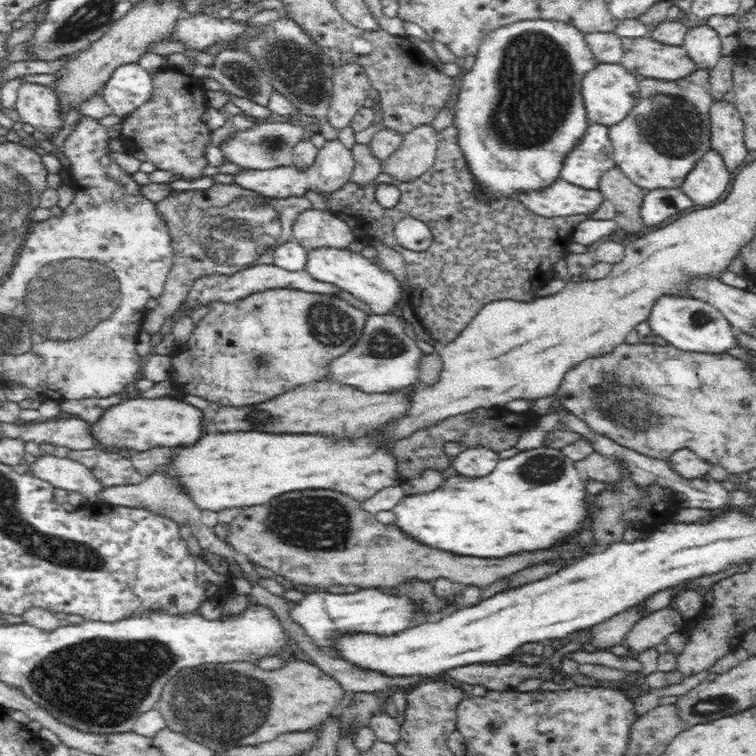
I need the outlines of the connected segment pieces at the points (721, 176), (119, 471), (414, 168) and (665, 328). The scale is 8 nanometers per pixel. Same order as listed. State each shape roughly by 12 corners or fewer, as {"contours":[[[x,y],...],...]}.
{"contours":[[[720,151],[697,160],[680,188],[708,204],[732,182]],[[40,444],[43,454],[84,464],[105,488],[145,479],[118,451]],[[438,132],[406,133],[384,159],[384,173],[409,181],[430,170]],[[660,295],[652,335],[689,353],[724,353],[734,327],[713,306]]]}

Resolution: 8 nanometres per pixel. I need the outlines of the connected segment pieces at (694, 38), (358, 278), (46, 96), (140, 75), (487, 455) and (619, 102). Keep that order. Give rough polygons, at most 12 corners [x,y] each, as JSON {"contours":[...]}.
{"contours":[[[708,25],[690,26],[683,47],[698,69],[722,57],[721,36]],[[307,251],[305,271],[389,314],[402,290],[358,252]],[[22,82],[16,112],[40,132],[56,133],[64,118],[51,86]],[[117,67],[100,90],[112,114],[127,117],[151,97],[150,73]],[[464,447],[453,462],[459,474],[490,474],[498,451]],[[601,64],[581,82],[589,124],[622,122],[639,99],[634,74]]]}

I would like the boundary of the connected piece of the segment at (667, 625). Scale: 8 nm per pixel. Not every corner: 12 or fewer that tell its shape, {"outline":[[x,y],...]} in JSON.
{"outline":[[670,607],[638,622],[624,646],[633,654],[663,644],[685,618]]}

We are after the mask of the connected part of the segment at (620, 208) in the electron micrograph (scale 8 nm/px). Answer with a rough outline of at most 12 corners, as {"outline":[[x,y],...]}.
{"outline":[[618,165],[602,173],[599,191],[616,208],[619,228],[644,226],[646,190]]}

